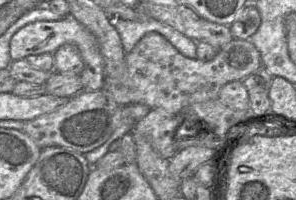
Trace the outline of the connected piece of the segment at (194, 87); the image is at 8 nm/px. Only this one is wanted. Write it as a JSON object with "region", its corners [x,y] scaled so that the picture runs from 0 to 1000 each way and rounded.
{"region":[[[527,160],[497,165],[449,250],[426,270],[422,300],[422,375],[409,395],[382,395],[368,380],[351,390],[345,450],[365,490],[402,530],[483,520],[510,545],[554,545],[581,570],[601,570],[618,540],[649,520],[736,495],[740,455],[760,420],[818,405],[889,330],[875,255],[841,195],[787,195],[743,240],[716,300],[689,310],[618,280],[568,200]]]}

